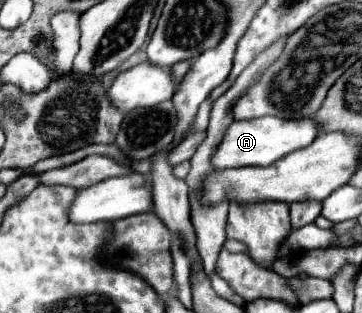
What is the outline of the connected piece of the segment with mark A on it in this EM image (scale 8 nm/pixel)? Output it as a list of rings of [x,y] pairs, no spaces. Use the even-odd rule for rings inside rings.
[[[259,117],[259,119],[245,119],[245,121],[233,121],[219,147],[211,155],[211,165],[215,169],[227,169],[227,167],[247,167],[257,165],[265,167],[275,163],[277,159],[285,157],[287,153],[295,149],[303,149],[313,143],[313,139],[319,133],[319,125],[315,119],[279,119],[279,117]]]

